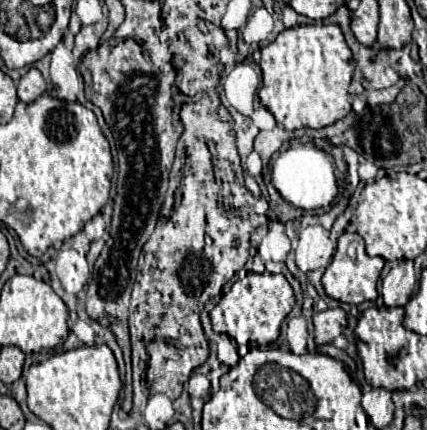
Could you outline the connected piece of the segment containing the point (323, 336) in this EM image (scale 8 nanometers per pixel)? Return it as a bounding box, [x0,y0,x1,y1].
[313,307,347,345]

